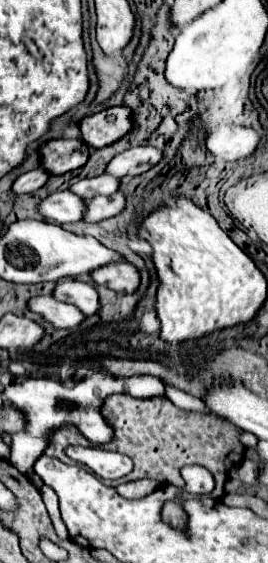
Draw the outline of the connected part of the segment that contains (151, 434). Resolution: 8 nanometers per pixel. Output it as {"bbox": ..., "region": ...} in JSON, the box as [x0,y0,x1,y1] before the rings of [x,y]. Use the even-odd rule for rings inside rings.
{"bbox":[103,395,245,499],"region":[[[113,395],[103,405],[103,415],[113,421],[115,437],[107,443],[109,451],[119,451],[133,459],[133,471],[127,477],[121,477],[121,483],[135,479],[157,479],[159,483],[173,483],[183,489],[181,467],[197,463],[207,467],[215,477],[215,491],[211,497],[219,499],[225,495],[223,487],[227,473],[233,465],[239,463],[239,457],[245,457],[245,447],[237,439],[239,429],[227,421],[215,419],[211,415],[189,413],[175,407],[167,397],[161,399],[133,399],[129,395]]]}

